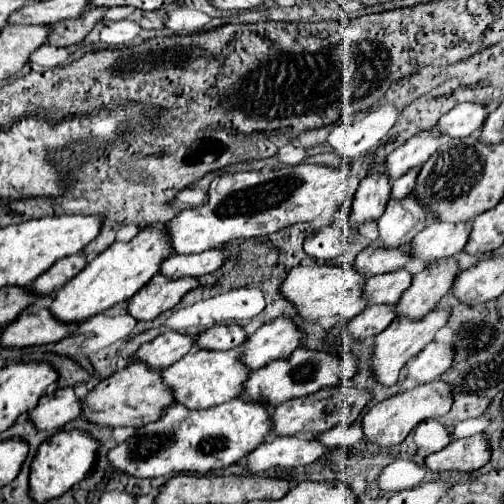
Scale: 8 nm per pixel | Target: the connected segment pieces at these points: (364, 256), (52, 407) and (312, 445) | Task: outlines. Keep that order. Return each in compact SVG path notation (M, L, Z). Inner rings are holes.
M382 246L364 248L354 260L356 268L366 276L394 272L404 268L408 262L410 262L410 256L406 256L404 248L382 248Z
M72 386L58 388L52 394L42 396L38 406L30 412L30 418L40 430L58 430L82 414L82 400L74 394Z
M278 436L276 440L260 444L254 452L244 458L244 466L250 472L264 472L272 466L294 468L312 464L320 456L324 456L330 448L316 440L314 436L300 438L300 436Z

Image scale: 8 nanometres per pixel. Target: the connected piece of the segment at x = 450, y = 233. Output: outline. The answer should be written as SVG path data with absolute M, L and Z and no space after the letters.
M472 220L462 224L432 222L412 240L412 254L424 266L454 256L460 250L464 250L470 238L470 228Z

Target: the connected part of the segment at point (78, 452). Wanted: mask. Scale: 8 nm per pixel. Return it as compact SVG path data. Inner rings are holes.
M72 430L72 432L56 432L50 440L46 440L34 462L32 462L32 472L30 472L30 496L38 502L46 502L52 498L62 496L64 492L72 490L78 486L80 480L88 476L96 462L96 450L100 444L84 430Z

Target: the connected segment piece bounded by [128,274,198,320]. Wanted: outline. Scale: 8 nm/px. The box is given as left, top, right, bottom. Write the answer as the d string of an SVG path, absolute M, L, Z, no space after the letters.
M156 274L128 300L128 312L136 320L154 320L162 312L172 310L182 300L182 296L194 288L198 288L196 278L170 280L164 274Z

